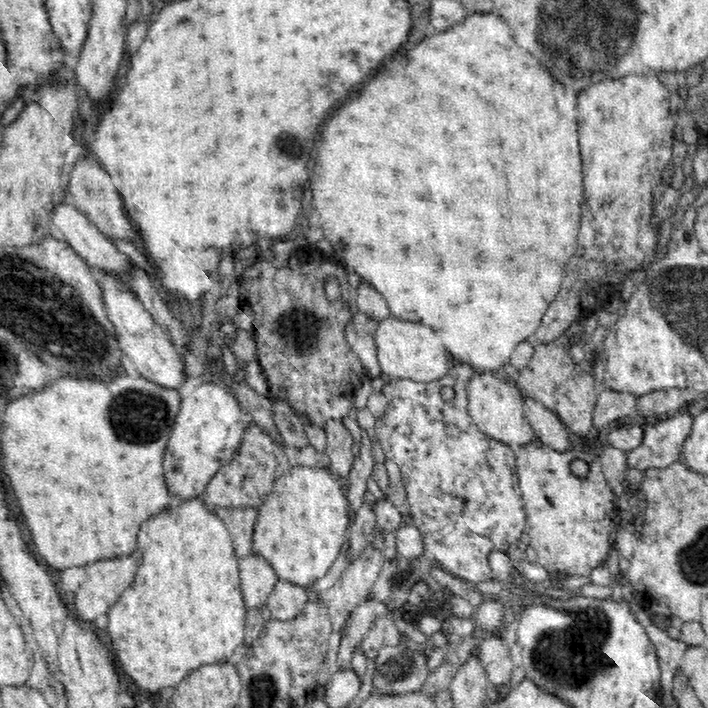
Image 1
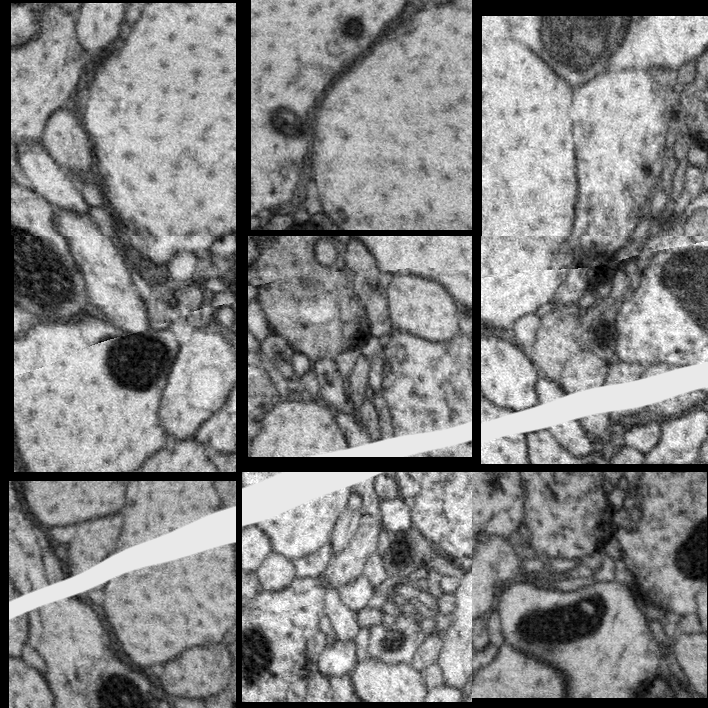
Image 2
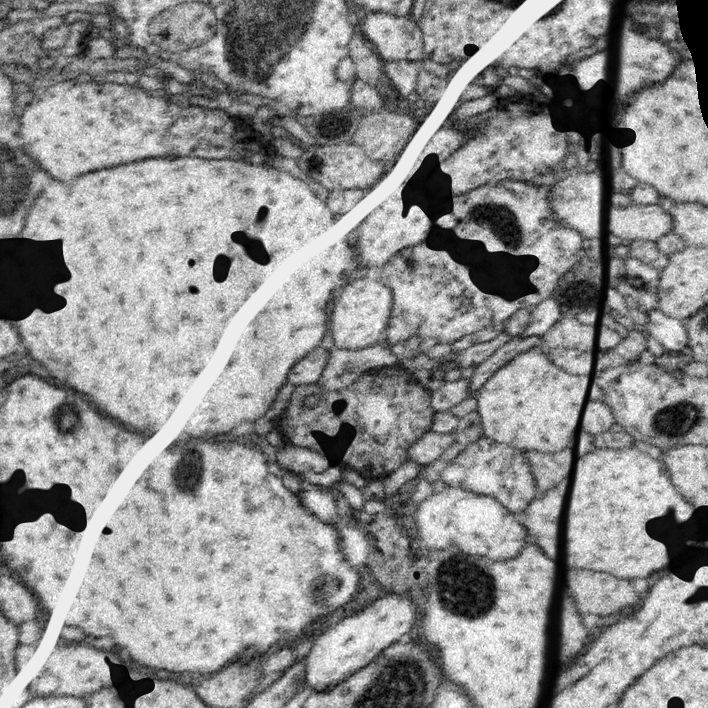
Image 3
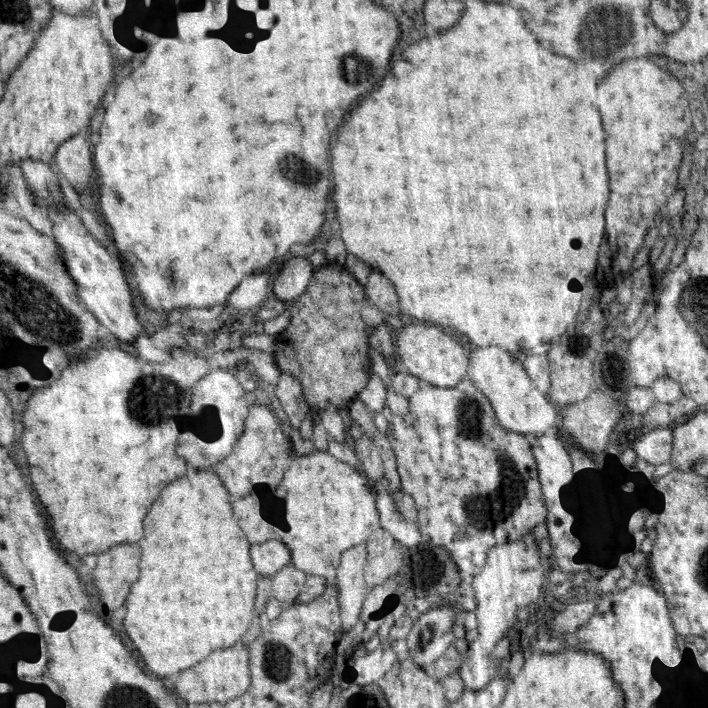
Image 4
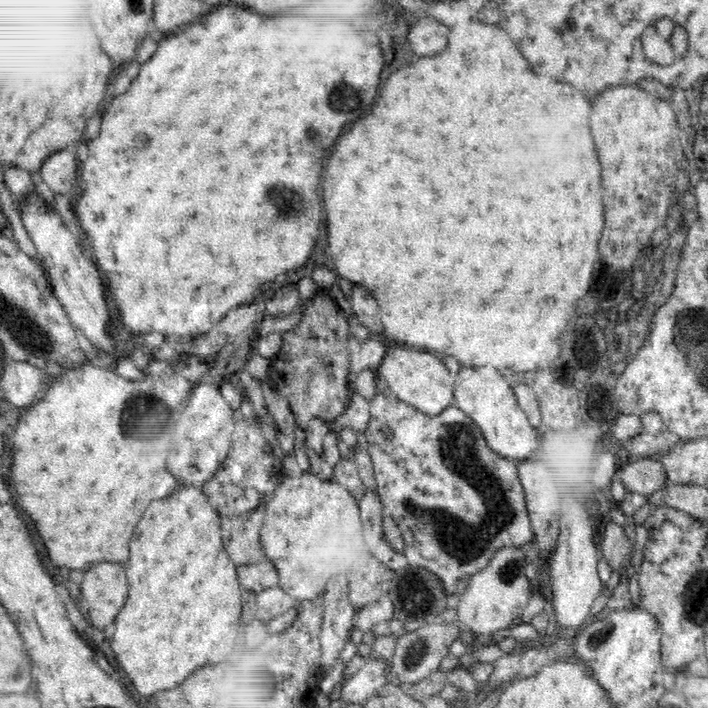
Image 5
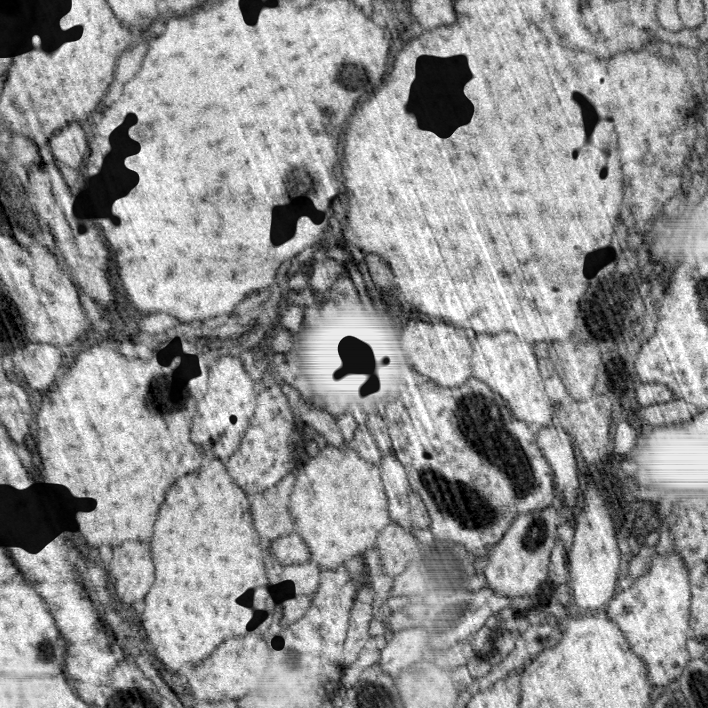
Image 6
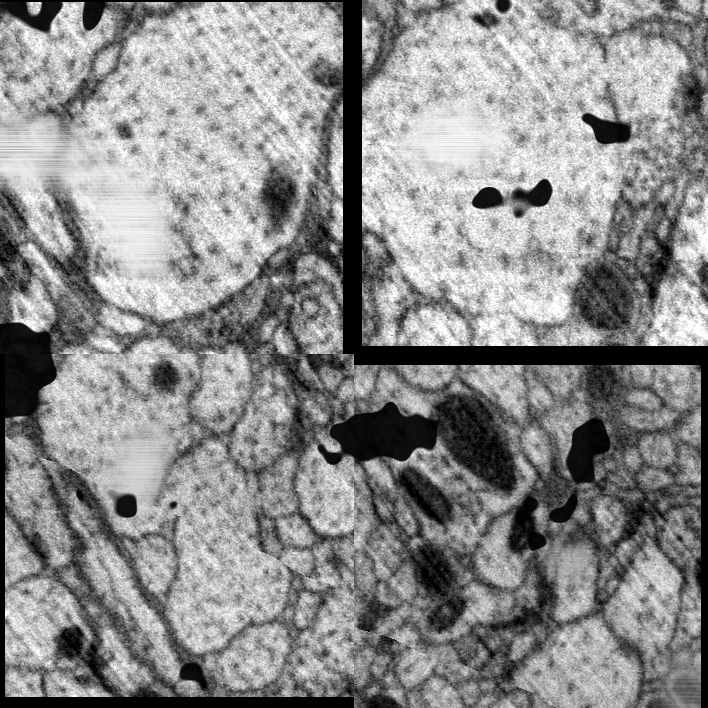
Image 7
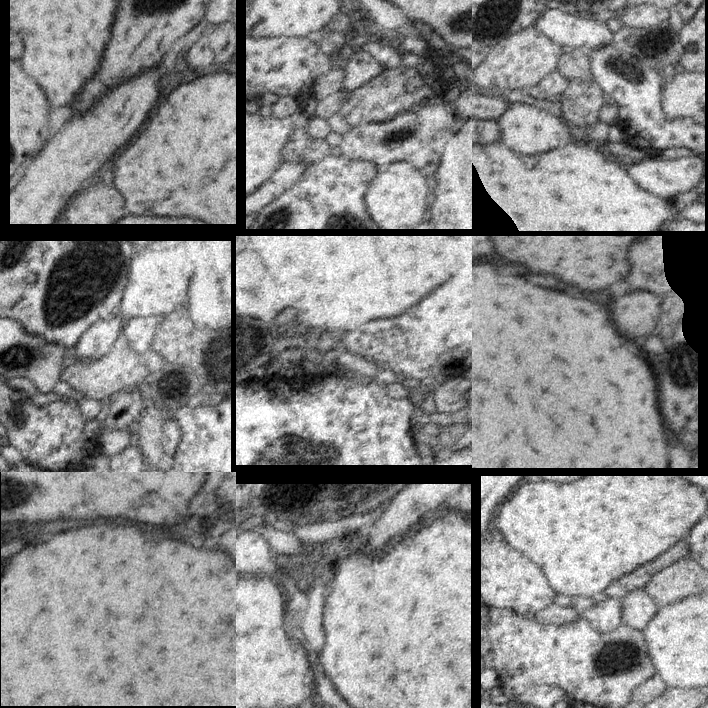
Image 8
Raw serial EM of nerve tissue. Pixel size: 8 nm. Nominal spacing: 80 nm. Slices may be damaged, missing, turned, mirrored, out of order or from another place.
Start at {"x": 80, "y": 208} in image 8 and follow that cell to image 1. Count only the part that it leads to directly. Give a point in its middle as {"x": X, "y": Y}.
{"x": 106, "y": 580}

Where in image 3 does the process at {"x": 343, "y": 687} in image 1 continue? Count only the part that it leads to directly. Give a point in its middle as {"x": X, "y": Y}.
{"x": 672, "y": 333}

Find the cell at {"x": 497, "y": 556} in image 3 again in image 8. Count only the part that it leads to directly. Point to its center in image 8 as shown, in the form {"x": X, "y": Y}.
{"x": 294, "y": 10}

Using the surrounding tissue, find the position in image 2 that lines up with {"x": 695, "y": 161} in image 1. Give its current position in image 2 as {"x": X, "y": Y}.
{"x": 686, "y": 167}

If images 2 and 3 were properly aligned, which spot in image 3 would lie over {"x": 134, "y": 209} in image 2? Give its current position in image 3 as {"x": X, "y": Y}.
{"x": 295, "y": 603}

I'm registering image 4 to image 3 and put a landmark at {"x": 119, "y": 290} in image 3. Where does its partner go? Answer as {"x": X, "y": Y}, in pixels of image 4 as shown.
{"x": 475, "y": 139}

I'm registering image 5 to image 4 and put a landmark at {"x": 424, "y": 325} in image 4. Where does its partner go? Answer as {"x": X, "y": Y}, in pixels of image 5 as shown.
{"x": 408, "y": 351}

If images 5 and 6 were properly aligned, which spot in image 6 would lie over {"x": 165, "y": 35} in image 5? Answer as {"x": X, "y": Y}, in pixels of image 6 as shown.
{"x": 174, "y": 14}

